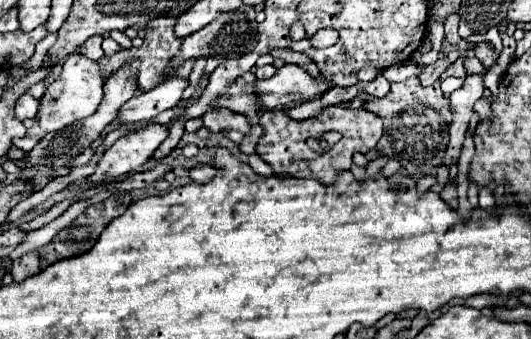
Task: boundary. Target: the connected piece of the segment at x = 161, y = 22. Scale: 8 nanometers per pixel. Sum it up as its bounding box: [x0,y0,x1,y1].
[100,17,182,91]

